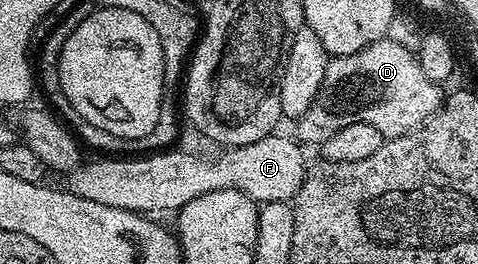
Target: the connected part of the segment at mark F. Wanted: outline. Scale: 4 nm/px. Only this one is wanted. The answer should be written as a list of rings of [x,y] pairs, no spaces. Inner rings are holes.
[[[274,133],[259,141],[251,141],[251,145],[221,149],[218,150],[218,155],[192,155],[189,151],[161,149],[156,153],[142,154],[140,157],[97,157],[101,159],[95,160],[94,163],[82,162],[68,172],[67,189],[72,195],[78,195],[87,201],[99,201],[99,205],[111,205],[115,209],[142,213],[157,213],[153,211],[176,213],[183,205],[187,205],[187,201],[228,187],[241,191],[258,205],[289,203],[297,196],[297,190],[303,185],[307,162],[305,163],[305,155],[301,152],[302,144],[296,138],[288,139],[281,134]]]

